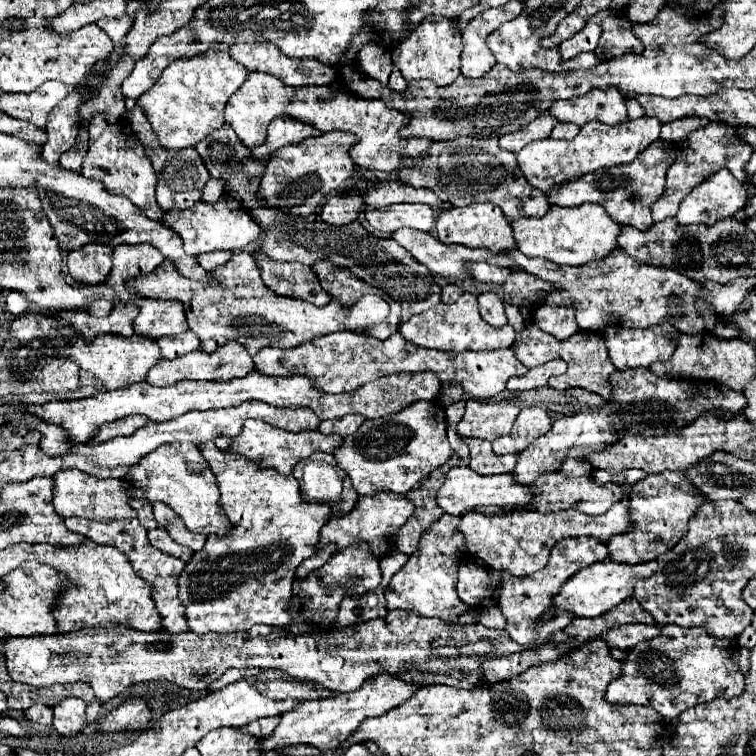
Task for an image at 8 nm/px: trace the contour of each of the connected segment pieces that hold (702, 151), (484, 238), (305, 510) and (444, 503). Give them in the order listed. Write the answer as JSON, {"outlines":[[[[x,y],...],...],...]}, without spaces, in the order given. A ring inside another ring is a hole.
{"outlines":[[[[710,122],[704,128],[698,128],[694,132],[690,132],[686,138],[682,138],[678,142],[678,152],[676,152],[676,162],[674,166],[670,166],[668,174],[666,174],[666,190],[664,196],[654,202],[652,206],[652,218],[654,222],[660,222],[664,218],[674,218],[678,212],[680,202],[706,178],[710,178],[712,174],[716,174],[718,170],[726,168],[730,172],[734,172],[734,176],[744,182],[746,180],[746,162],[750,160],[752,154],[752,146],[748,142],[744,142],[742,136],[738,136],[738,130],[732,126],[726,126],[724,122]]],[[[470,204],[464,208],[442,210],[436,220],[436,232],[438,240],[444,244],[464,244],[468,248],[488,248],[492,252],[516,248],[512,228],[496,204]]],[[[214,442],[196,444],[202,456],[208,460],[212,472],[220,486],[220,506],[226,516],[234,522],[234,528],[226,536],[208,536],[206,546],[194,552],[192,560],[186,564],[184,574],[178,580],[178,596],[186,606],[186,620],[194,634],[206,632],[244,632],[256,624],[288,628],[294,624],[290,616],[292,600],[292,580],[298,564],[304,558],[316,554],[320,542],[320,530],[330,520],[330,506],[306,502],[300,494],[300,484],[294,476],[282,476],[274,468],[258,468],[258,464],[238,456],[222,454]]],[[[452,468],[446,474],[446,480],[442,484],[442,488],[438,490],[438,506],[452,514],[452,516],[462,516],[470,510],[474,510],[476,506],[504,506],[504,508],[528,508],[534,500],[534,492],[530,486],[520,484],[518,480],[514,480],[512,474],[494,474],[494,476],[480,476],[474,470],[466,468]]]]}

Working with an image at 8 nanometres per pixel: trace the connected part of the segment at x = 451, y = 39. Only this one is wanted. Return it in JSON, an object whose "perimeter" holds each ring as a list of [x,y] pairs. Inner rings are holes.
{"perimeter":[[[426,16],[416,28],[410,38],[390,52],[392,61],[399,66],[402,76],[410,80],[434,80],[438,86],[448,86],[460,76],[460,54],[462,54],[462,36],[456,32],[456,20],[444,16]]]}

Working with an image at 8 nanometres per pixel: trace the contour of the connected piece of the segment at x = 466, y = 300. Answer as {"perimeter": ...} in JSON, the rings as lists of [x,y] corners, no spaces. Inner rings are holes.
{"perimeter":[[[464,292],[458,302],[454,304],[442,304],[438,302],[434,308],[412,316],[406,324],[400,326],[400,334],[408,340],[414,342],[422,348],[436,348],[444,352],[464,352],[464,350],[500,350],[500,348],[510,348],[514,344],[516,332],[510,324],[502,328],[492,328],[486,324],[478,312],[478,302],[476,296]]]}

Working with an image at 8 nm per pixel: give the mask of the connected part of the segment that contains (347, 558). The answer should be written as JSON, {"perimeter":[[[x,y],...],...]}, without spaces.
{"perimeter":[[[366,544],[350,546],[336,552],[322,568],[316,570],[316,576],[324,584],[342,582],[350,588],[352,598],[360,598],[362,594],[376,590],[380,584],[380,558]]]}

